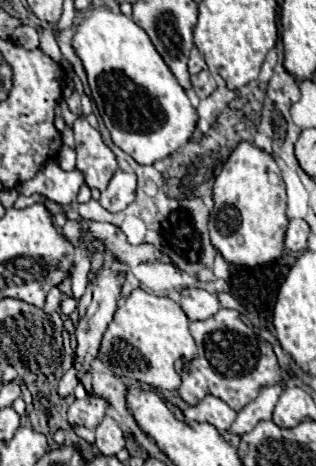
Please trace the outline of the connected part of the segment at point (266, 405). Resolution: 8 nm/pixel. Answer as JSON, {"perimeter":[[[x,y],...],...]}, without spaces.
{"perimeter":[[[276,384],[276,386],[266,386],[262,388],[260,396],[250,402],[248,406],[244,406],[244,410],[238,412],[238,418],[234,420],[234,424],[228,428],[232,434],[246,434],[250,432],[258,422],[262,420],[270,420],[272,418],[272,410],[278,402],[278,396],[282,392],[282,386]]]}

